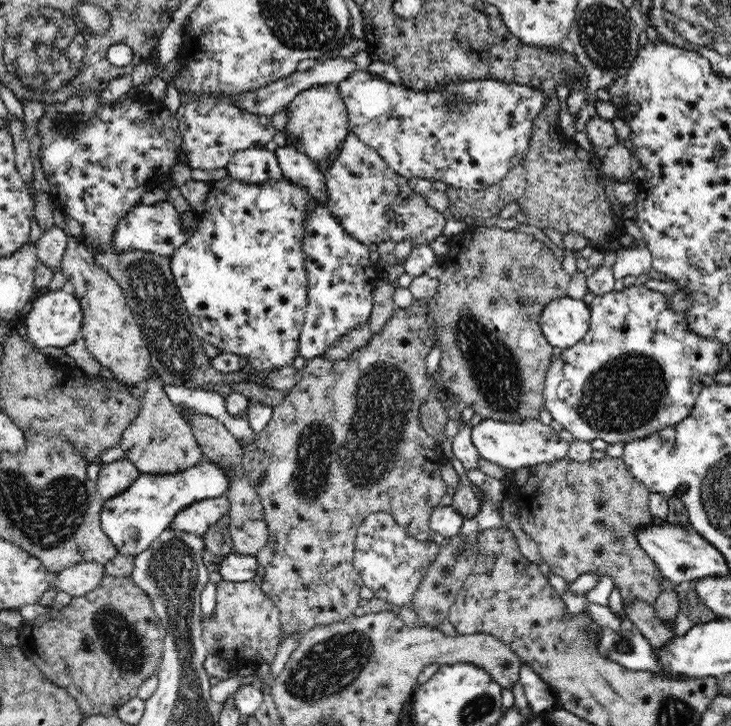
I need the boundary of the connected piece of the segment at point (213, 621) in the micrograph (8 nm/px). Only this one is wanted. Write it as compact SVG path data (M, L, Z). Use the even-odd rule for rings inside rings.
M218 582L216 586L216 610L212 617L202 616L204 643L210 654L226 661L236 672L246 664L274 662L281 646L279 611L271 596L262 592L256 582Z

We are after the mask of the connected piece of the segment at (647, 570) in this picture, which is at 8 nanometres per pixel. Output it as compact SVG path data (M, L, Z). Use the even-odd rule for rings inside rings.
M566 456L559 461L535 465L530 469L528 482L520 486L512 481L512 471L504 478L505 497L516 508L520 526L526 535L538 545L540 558L550 567L551 572L562 577L568 584L576 582L582 574L610 576L620 589L624 602L646 602L656 606L662 592L662 572L644 552L638 541L638 530L654 525L654 516L649 507L651 490L634 478L627 469L622 457L606 456L576 462Z

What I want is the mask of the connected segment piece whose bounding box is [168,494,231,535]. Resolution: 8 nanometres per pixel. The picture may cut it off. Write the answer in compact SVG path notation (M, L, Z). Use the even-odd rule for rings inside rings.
M224 494L192 503L180 513L176 513L168 528L188 531L190 534L204 534L214 526L220 517L228 516L231 503Z

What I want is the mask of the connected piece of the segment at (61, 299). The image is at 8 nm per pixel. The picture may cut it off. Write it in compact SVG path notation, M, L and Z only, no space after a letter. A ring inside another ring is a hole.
M69 288L48 291L38 298L34 298L26 312L24 324L27 338L30 344L38 350L48 348L48 346L63 348L63 346L72 344L80 336L82 309L76 295Z

